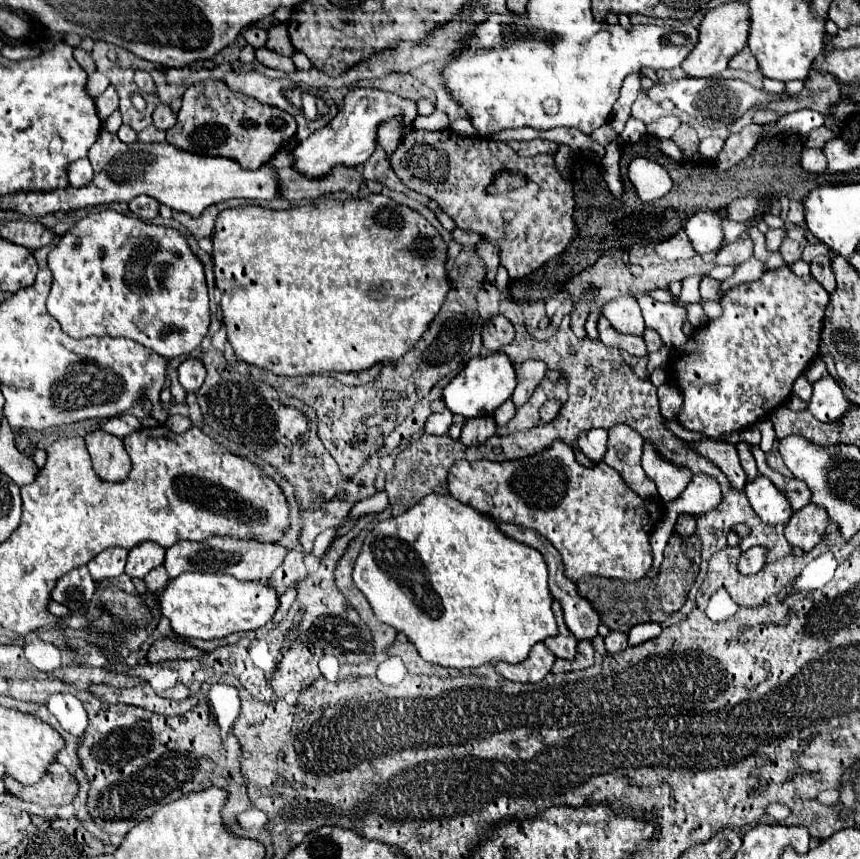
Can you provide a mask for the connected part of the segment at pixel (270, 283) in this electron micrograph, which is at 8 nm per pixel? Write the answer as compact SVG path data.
M369 195L367 199L353 199L353 201L327 201L327 203L307 203L289 207L285 211L265 209L257 205L225 209L219 213L215 221L213 233L213 271L217 277L217 289L221 291L221 311L223 323L227 327L229 343L235 351L239 361L249 365L267 369L275 375L283 377L303 377L315 373L329 373L329 371L365 371L379 361L397 361L403 357L425 333L427 325L433 321L435 313L441 309L445 295L449 291L449 281L445 273L447 261L447 245L443 243L439 231L427 223L423 215L417 211L395 203L391 197L385 195Z

